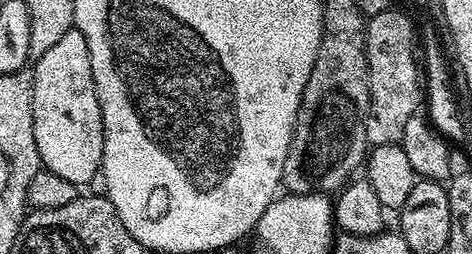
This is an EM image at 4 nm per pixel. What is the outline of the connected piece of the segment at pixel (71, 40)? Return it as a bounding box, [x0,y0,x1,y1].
[33,29,103,185]

